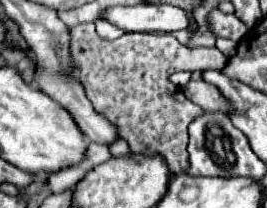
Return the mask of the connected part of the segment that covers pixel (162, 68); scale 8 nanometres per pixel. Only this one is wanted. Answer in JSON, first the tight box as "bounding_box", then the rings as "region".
{"bounding_box":[69,24,227,174],"region":[[[79,24],[69,28],[71,34],[71,78],[83,84],[87,98],[91,100],[93,108],[107,116],[111,124],[119,128],[121,138],[131,146],[135,154],[141,156],[161,156],[165,158],[167,168],[171,174],[183,174],[189,168],[189,154],[187,154],[187,126],[195,118],[203,116],[203,110],[193,104],[179,86],[175,86],[169,76],[179,70],[201,70],[201,68],[223,68],[227,64],[227,58],[217,48],[187,48],[183,46],[175,36],[171,34],[123,34],[117,40],[103,40],[95,32],[95,24]]]}

